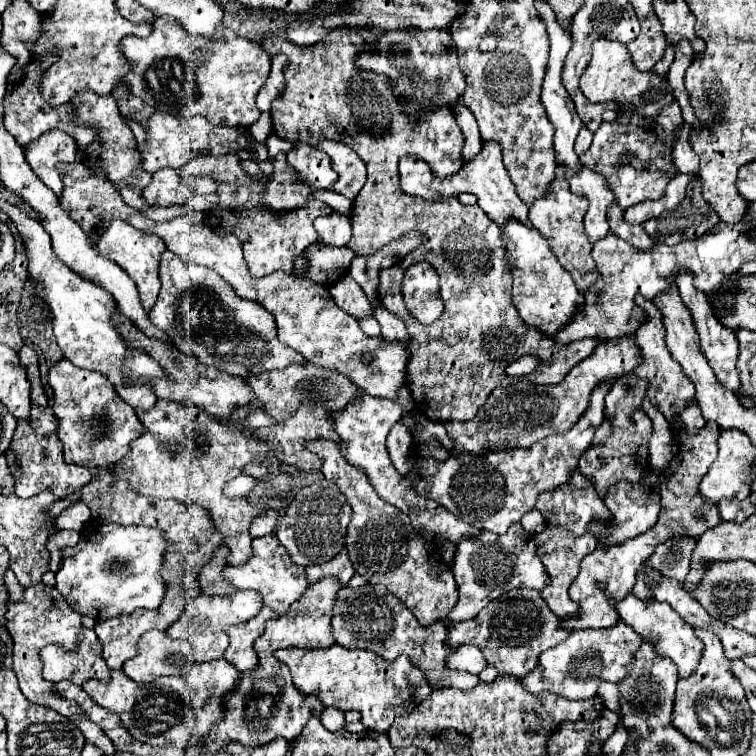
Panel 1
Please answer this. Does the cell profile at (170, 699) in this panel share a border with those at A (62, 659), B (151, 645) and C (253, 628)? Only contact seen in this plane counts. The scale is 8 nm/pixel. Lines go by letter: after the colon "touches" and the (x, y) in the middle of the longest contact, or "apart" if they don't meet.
A: touches (98, 679)
B: touches (146, 682)
C: touches (231, 664)

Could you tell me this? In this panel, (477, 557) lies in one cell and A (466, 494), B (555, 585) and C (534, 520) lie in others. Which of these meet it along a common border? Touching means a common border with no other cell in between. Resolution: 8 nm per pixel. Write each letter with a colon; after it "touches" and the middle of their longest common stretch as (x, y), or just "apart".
A: touches (502, 533)
B: touches (541, 563)
C: touches (525, 530)

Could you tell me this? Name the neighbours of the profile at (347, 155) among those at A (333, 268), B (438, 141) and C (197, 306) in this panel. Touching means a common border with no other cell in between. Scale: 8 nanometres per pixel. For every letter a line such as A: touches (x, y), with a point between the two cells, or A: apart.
A: apart
B: touches (355, 153)
C: apart

